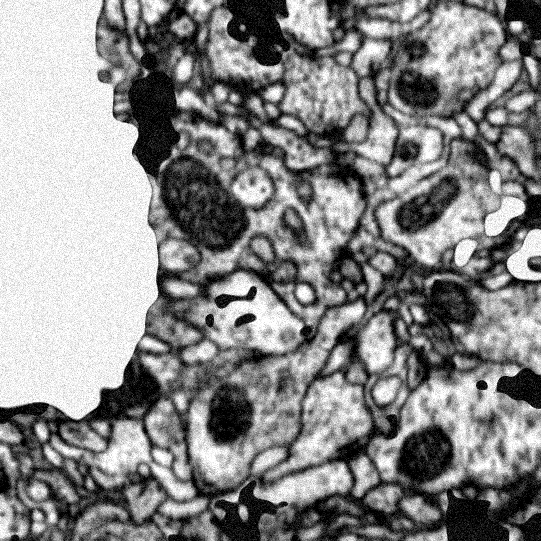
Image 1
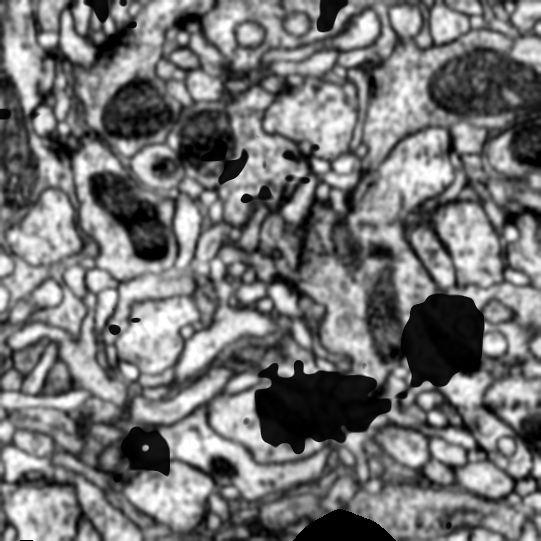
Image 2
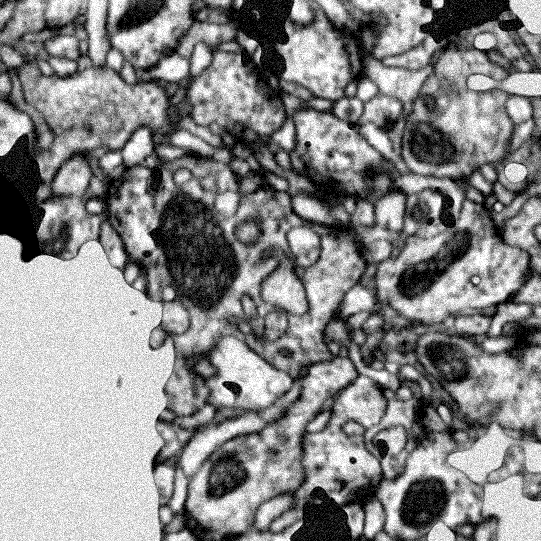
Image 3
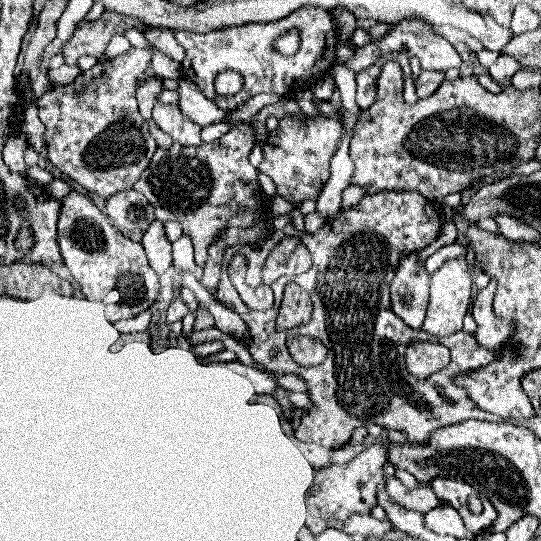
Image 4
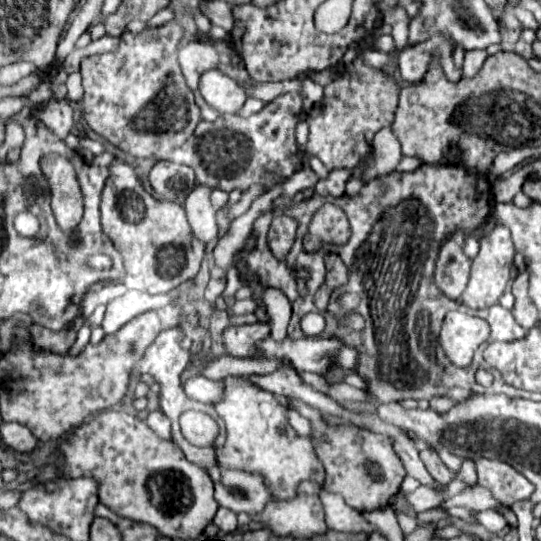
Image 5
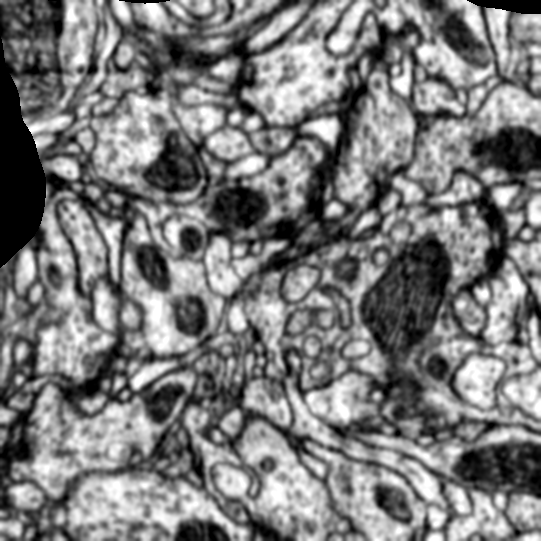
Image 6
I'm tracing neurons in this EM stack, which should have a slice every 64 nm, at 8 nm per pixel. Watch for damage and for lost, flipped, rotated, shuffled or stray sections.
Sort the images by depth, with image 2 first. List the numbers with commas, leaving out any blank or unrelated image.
2, 4, 5, 6, 3, 1

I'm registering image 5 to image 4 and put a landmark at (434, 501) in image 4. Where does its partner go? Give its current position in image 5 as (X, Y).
(470, 477)

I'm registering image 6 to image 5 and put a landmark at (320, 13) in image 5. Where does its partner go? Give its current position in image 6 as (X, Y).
(331, 39)

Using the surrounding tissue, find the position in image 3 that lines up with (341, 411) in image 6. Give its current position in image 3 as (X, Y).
(256, 388)

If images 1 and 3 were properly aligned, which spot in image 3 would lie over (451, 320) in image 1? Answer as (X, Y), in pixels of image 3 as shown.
(454, 383)

